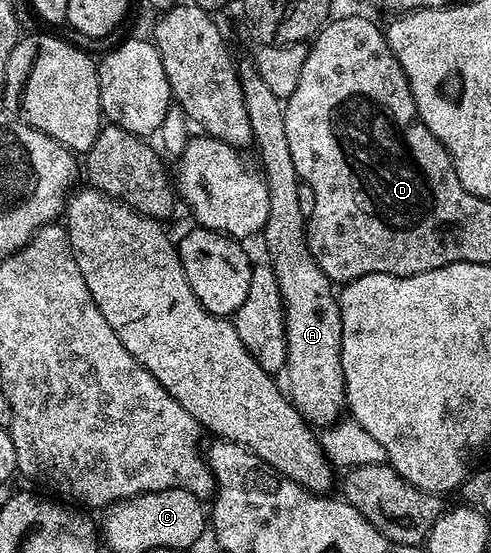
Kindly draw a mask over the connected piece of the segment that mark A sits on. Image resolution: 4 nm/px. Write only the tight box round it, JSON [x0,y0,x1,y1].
[238,64,346,428]

